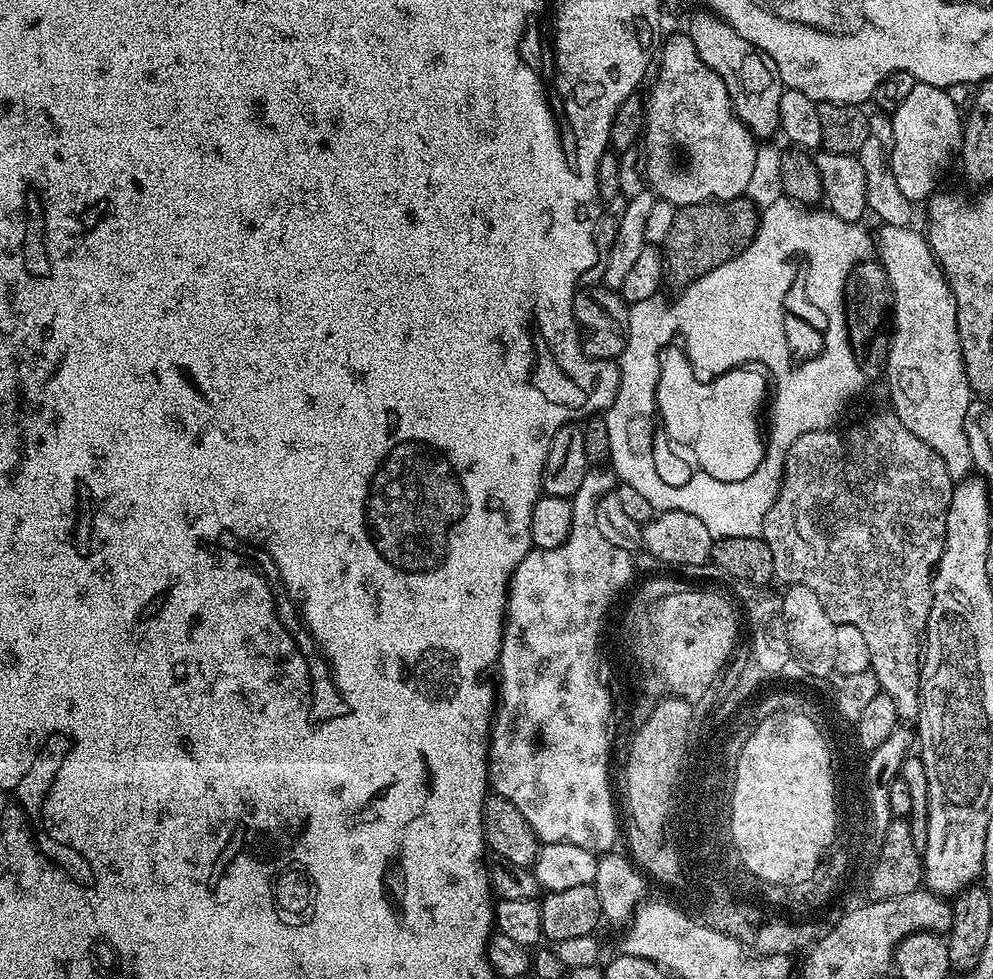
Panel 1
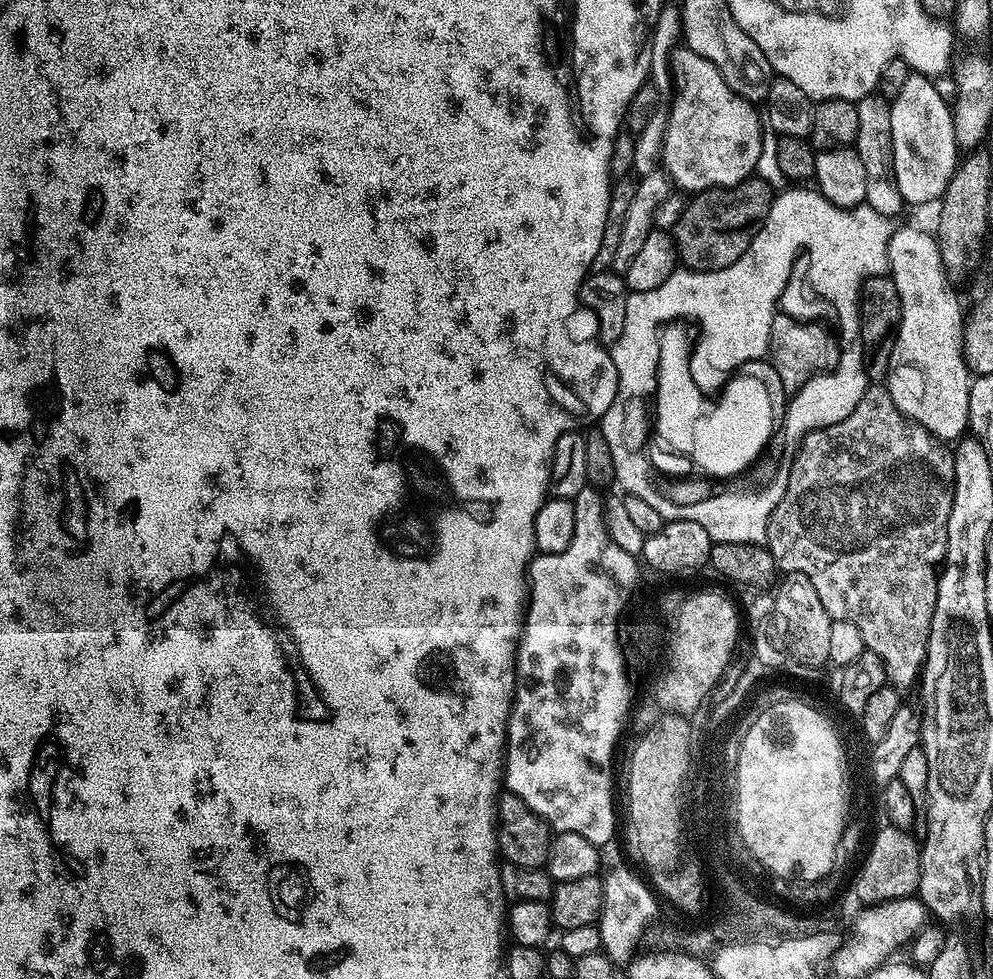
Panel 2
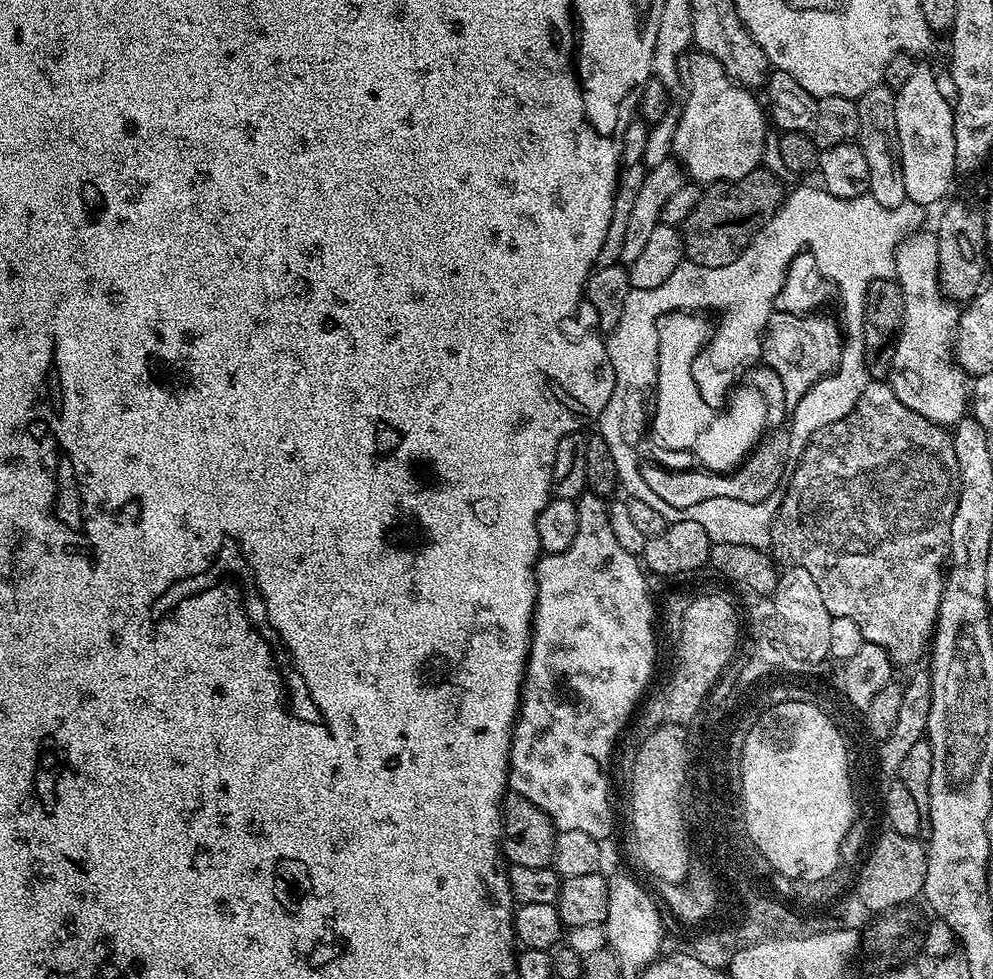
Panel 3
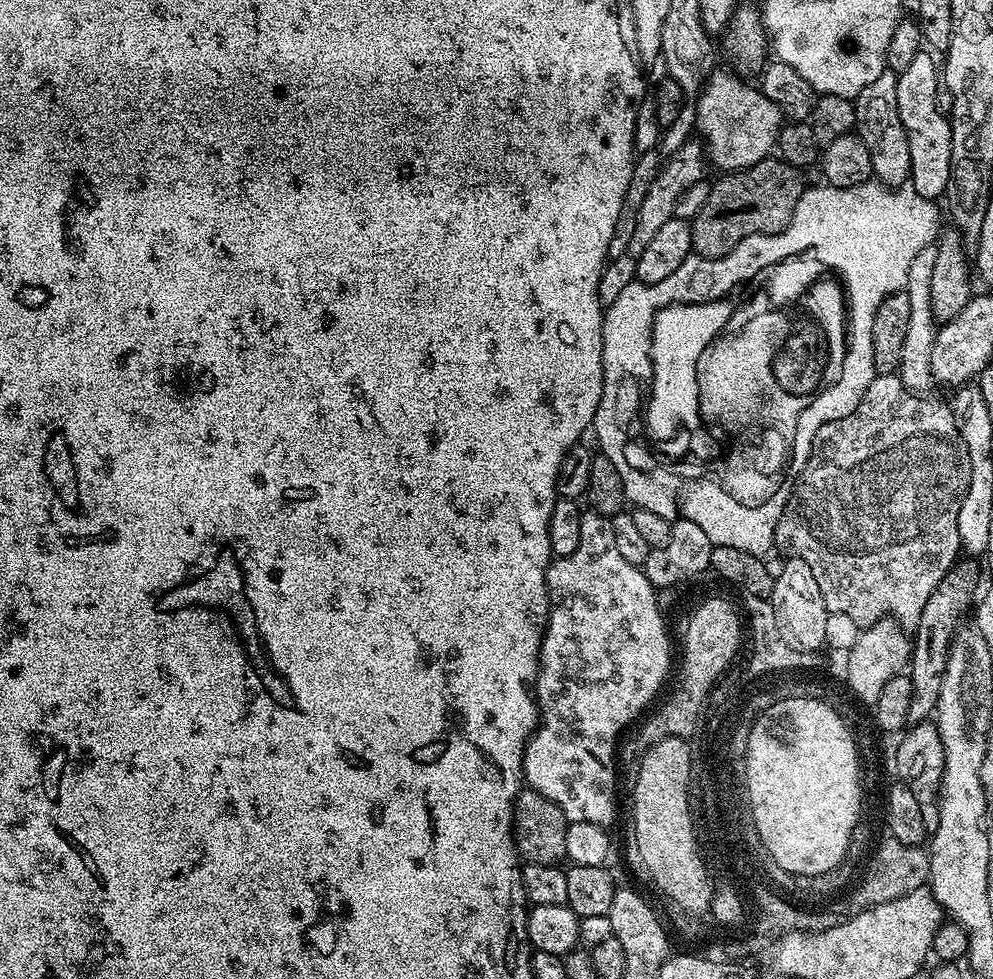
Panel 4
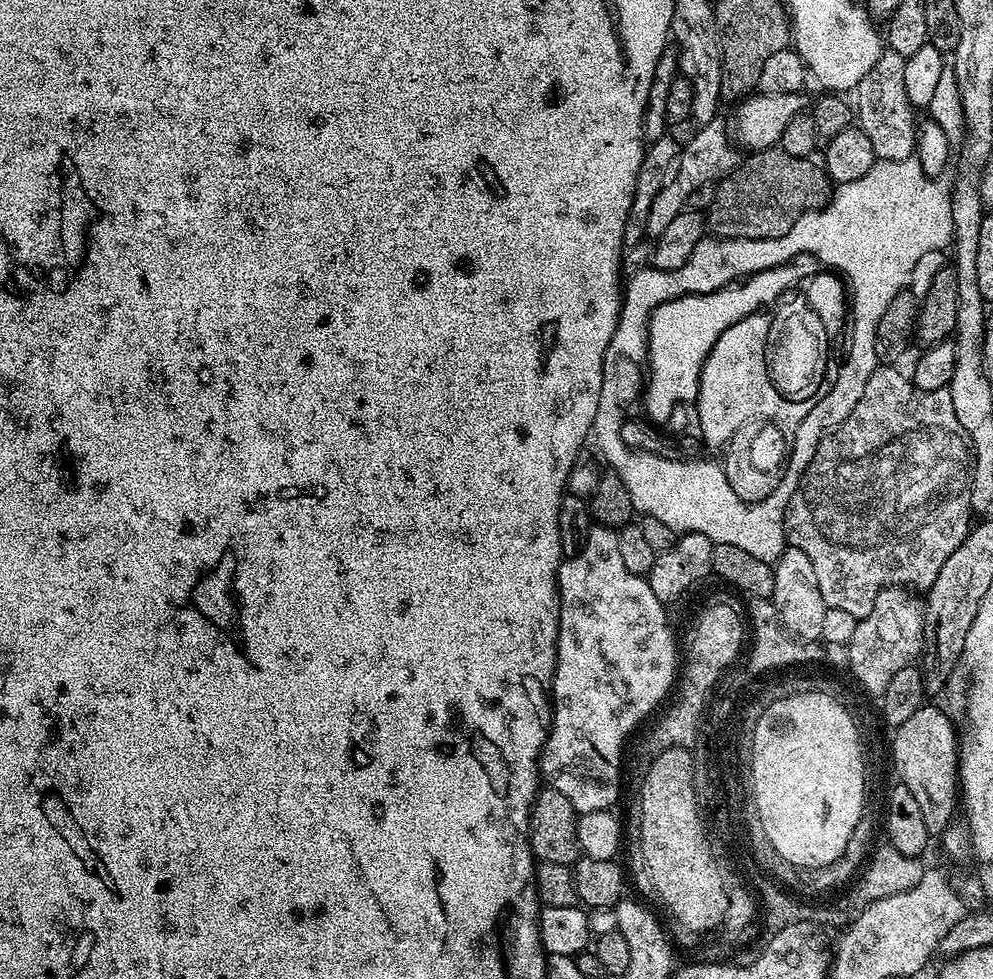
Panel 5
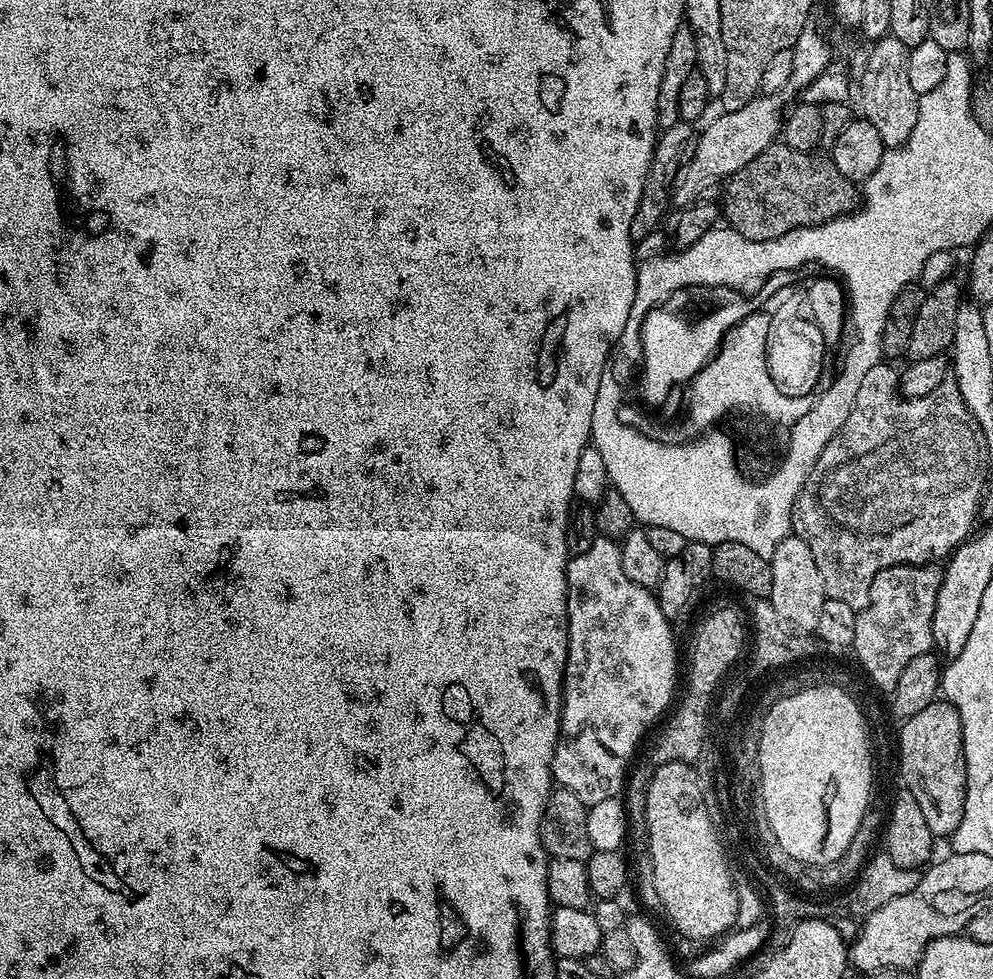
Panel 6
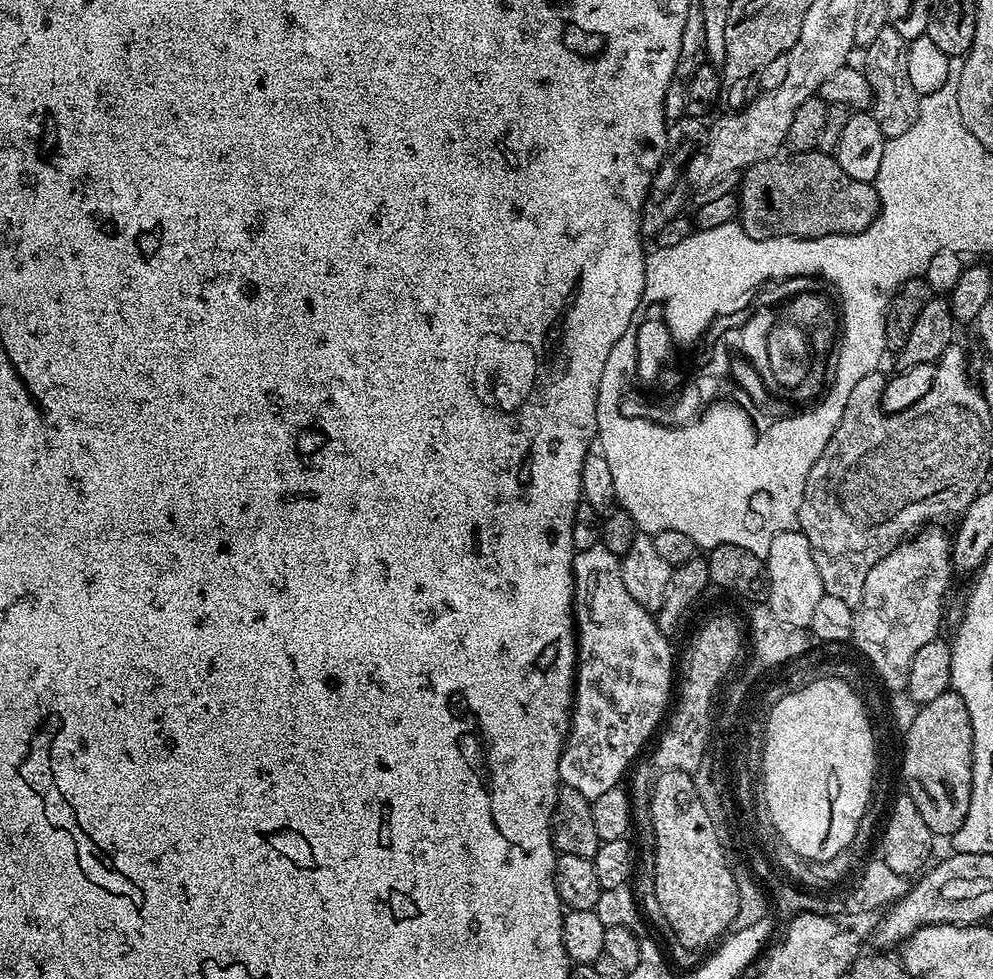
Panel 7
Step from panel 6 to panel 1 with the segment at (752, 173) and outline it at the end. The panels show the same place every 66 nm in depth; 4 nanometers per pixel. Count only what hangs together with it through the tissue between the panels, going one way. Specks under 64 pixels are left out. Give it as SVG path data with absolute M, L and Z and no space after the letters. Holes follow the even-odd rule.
M747 198L677 207L674 226L670 226L670 234L666 234L662 245L667 283L693 284L698 278L710 274L710 270L730 262L756 237L759 225L760 212Z

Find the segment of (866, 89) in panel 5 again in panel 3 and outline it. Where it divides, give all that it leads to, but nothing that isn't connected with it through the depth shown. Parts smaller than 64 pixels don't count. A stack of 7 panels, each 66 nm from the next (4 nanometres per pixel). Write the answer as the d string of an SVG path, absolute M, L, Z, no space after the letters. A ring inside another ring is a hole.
M881 82L874 85L866 94L857 100L858 126L860 135L858 143L866 154L866 166L870 166L868 192L876 202L887 208L897 208L907 201L906 186L903 185L903 174L898 170L897 134L895 126L896 93L887 84Z

